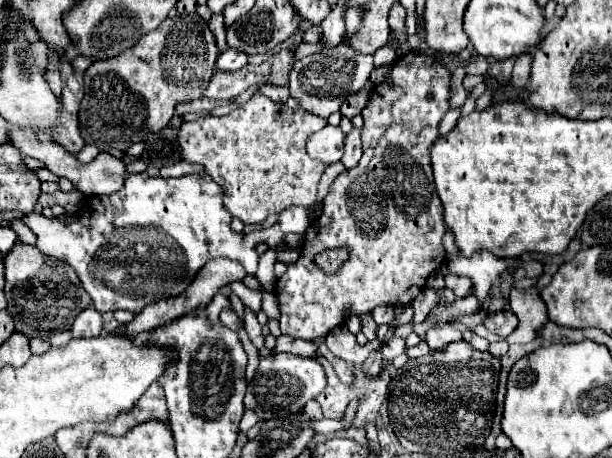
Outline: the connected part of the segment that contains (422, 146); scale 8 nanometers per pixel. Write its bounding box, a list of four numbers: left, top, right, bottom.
[275,51,451,339]

